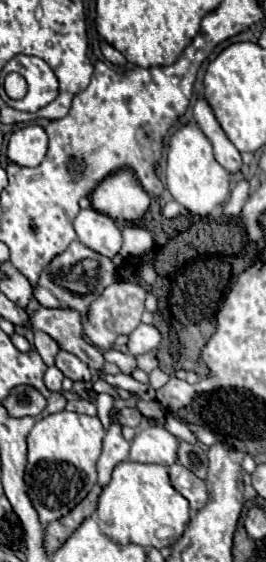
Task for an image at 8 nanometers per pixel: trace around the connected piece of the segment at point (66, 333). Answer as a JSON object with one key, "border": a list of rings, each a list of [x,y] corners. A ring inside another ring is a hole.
{"border":[[[41,306],[29,316],[29,324],[33,330],[49,334],[59,344],[59,348],[75,354],[91,370],[103,368],[105,360],[101,356],[101,350],[97,350],[85,340],[77,310],[51,310]]]}

